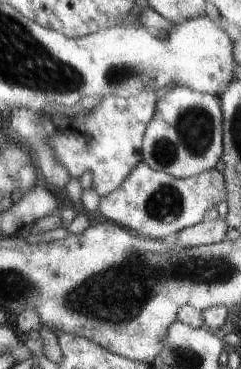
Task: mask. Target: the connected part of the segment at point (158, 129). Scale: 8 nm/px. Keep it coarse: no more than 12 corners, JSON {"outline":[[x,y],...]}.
{"outline":[[163,91],[142,162],[177,179],[223,155],[219,97]]}

